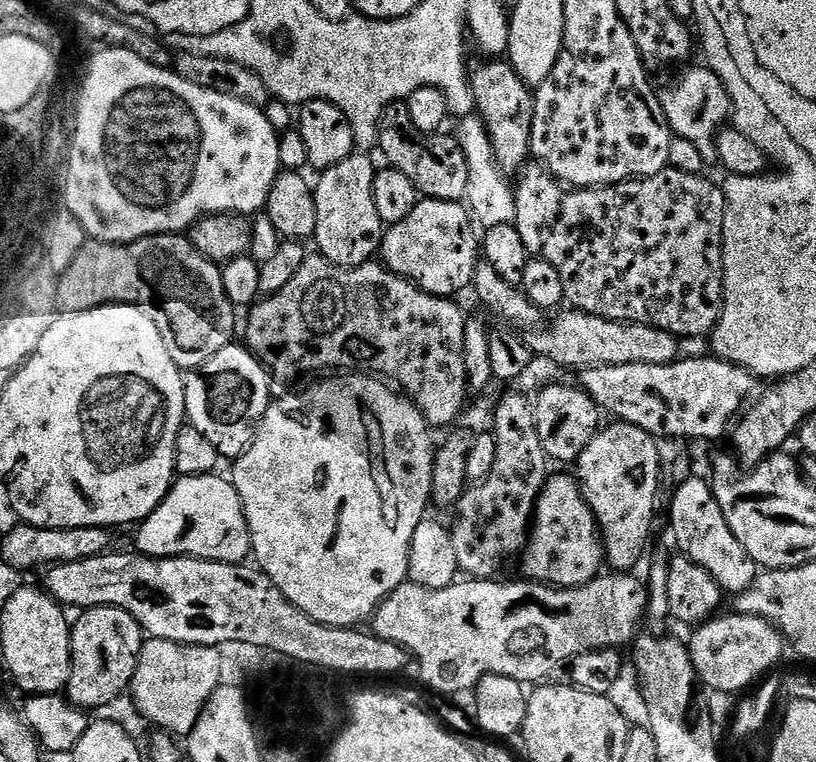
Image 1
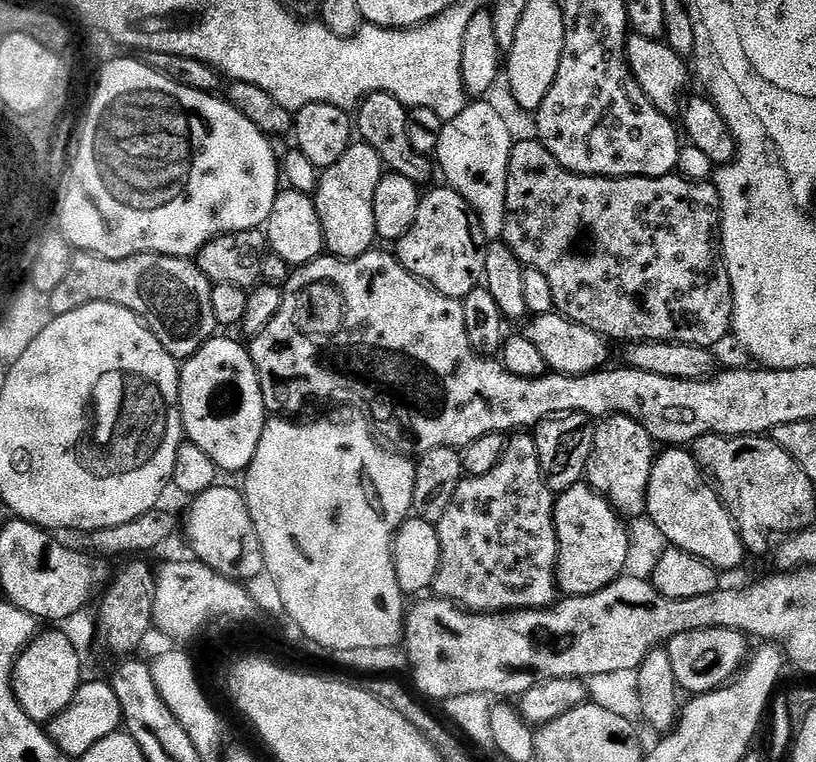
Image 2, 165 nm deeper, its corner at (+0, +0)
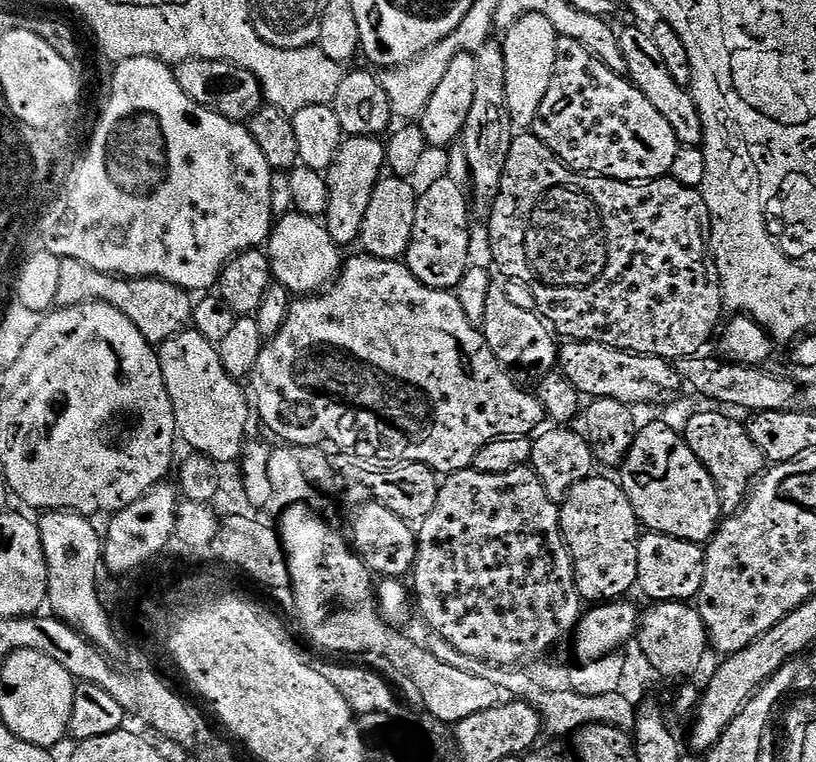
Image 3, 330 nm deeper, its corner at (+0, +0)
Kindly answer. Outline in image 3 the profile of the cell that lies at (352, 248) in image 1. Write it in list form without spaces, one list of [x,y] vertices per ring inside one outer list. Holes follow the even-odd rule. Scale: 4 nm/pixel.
[[[353,136],[340,146],[340,155],[328,169],[326,179],[330,202],[326,213],[326,227],[332,241],[341,246],[356,244],[374,194],[374,186],[382,179],[386,168],[386,148],[379,139],[370,136]]]

